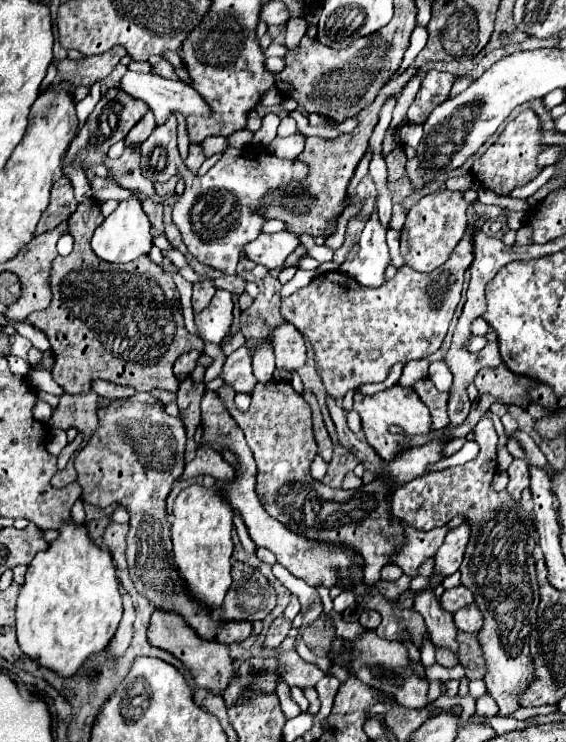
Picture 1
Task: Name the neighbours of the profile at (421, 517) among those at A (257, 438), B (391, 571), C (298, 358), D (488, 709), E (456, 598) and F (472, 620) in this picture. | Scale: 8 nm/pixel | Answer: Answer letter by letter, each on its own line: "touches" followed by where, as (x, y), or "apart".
A: touches (390, 499)
B: apart
C: apart
D: touches (494, 701)
E: touches (469, 590)
F: touches (482, 616)

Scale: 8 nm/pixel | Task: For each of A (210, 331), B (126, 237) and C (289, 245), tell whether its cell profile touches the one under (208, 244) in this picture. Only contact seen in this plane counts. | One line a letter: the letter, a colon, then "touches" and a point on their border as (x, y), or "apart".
A: apart
B: apart
C: touches (249, 242)

